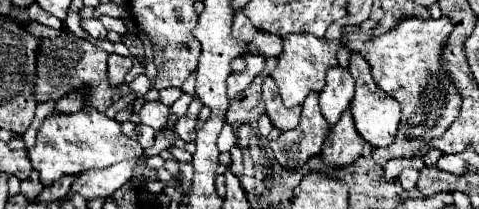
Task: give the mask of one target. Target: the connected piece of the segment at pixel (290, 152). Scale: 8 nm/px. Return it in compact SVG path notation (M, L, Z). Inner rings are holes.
M310 92L302 104L302 118L294 130L282 132L270 148L284 168L300 168L310 156L322 152L328 124L318 106L318 92Z

